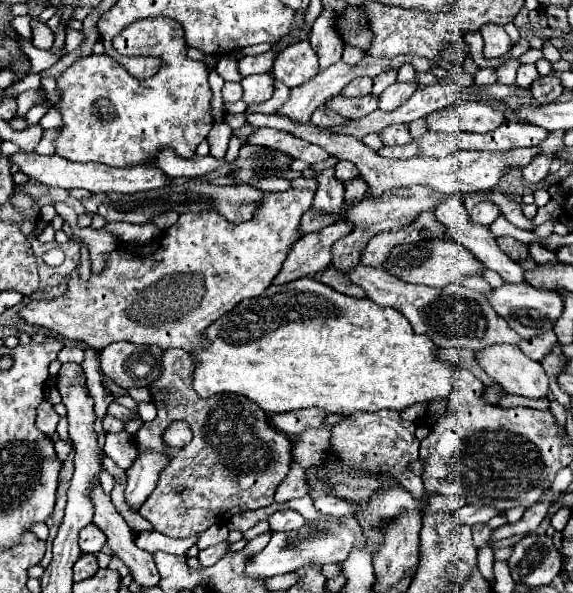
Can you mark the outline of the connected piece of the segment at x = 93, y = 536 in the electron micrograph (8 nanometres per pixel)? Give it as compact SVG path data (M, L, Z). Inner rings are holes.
M90 523L80 531L80 541L78 543L80 543L80 549L84 553L98 553L106 543L106 535L94 523Z

